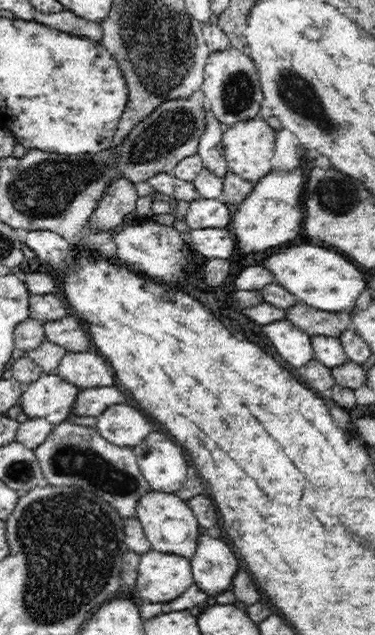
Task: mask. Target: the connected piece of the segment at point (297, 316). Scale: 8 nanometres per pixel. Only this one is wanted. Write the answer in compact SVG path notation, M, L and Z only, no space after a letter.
M305 303L285 309L285 317L310 336L338 338L345 329L351 327L351 316L346 312L322 311Z

